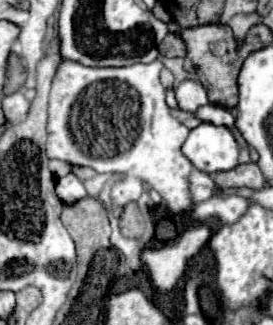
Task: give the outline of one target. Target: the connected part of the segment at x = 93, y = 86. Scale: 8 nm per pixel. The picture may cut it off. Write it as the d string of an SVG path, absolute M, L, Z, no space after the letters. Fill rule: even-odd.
M159 60L151 64L133 64L125 67L87 67L79 62L61 62L53 88L49 94L49 122L47 122L47 156L69 162L73 166L89 166L95 172L109 174L133 174L155 188L167 202L173 214L189 214L193 222L205 222L217 218L221 224L233 224L247 212L247 200L241 196L211 196L205 202L193 202L189 198L189 174L193 164L181 152L189 128L171 116L165 102L165 88L161 86L159 72L163 64Z

